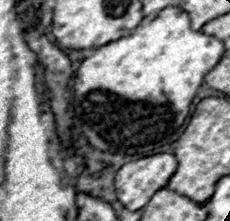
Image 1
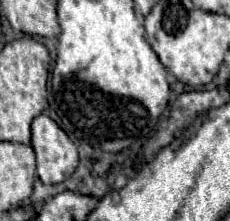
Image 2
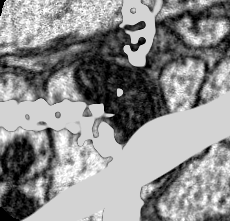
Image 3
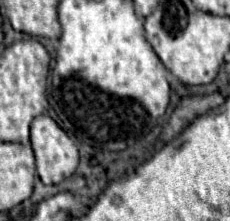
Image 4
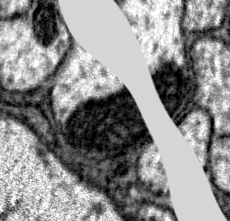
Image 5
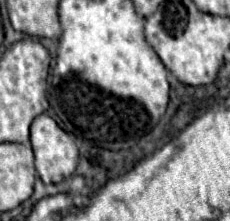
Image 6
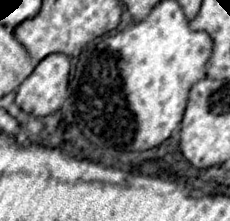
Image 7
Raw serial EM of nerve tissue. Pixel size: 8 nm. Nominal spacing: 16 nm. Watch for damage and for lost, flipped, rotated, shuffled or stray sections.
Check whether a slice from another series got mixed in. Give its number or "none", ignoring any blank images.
none

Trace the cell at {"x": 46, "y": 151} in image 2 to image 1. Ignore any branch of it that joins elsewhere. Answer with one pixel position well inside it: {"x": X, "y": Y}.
{"x": 135, "y": 182}

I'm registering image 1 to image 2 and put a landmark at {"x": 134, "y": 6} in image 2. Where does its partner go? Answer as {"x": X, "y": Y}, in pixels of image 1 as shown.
{"x": 157, "y": 13}

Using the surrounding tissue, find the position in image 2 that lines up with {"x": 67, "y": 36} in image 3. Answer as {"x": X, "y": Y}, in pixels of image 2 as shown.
{"x": 180, "y": 148}

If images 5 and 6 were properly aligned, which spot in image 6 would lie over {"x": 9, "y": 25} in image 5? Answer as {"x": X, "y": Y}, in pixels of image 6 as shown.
{"x": 215, "y": 22}

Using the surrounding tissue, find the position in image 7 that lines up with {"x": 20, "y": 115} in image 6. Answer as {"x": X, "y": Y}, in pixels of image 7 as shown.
{"x": 52, "y": 39}

